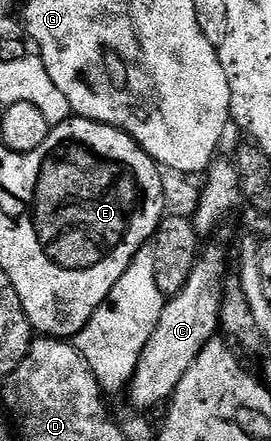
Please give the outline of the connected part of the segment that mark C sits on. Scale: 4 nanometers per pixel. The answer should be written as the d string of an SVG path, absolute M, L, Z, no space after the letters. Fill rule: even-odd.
M209 247L200 252L191 269L183 289L166 302L163 317L151 341L139 357L139 365L133 373L133 380L127 388L127 396L134 403L136 410L148 412L148 407L168 404L173 398L183 373L191 369L195 357L209 344L209 340L218 334L221 321L221 296L225 279L225 251L221 247Z

